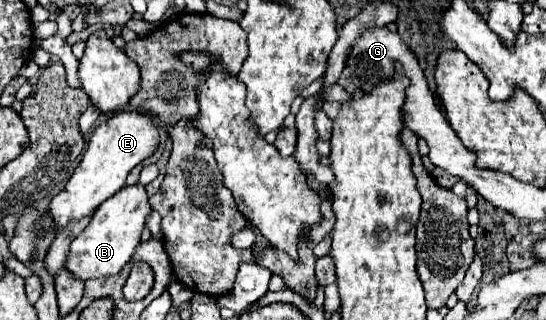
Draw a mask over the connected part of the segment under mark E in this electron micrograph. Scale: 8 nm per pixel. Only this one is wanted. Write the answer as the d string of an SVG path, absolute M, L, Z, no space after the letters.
M117 112L103 120L91 134L89 146L83 160L75 168L67 186L49 202L47 214L51 216L57 230L67 228L71 222L79 222L83 216L93 214L93 210L105 202L109 196L119 192L125 186L127 174L155 152L159 144L159 130L151 122L149 114L143 112Z

